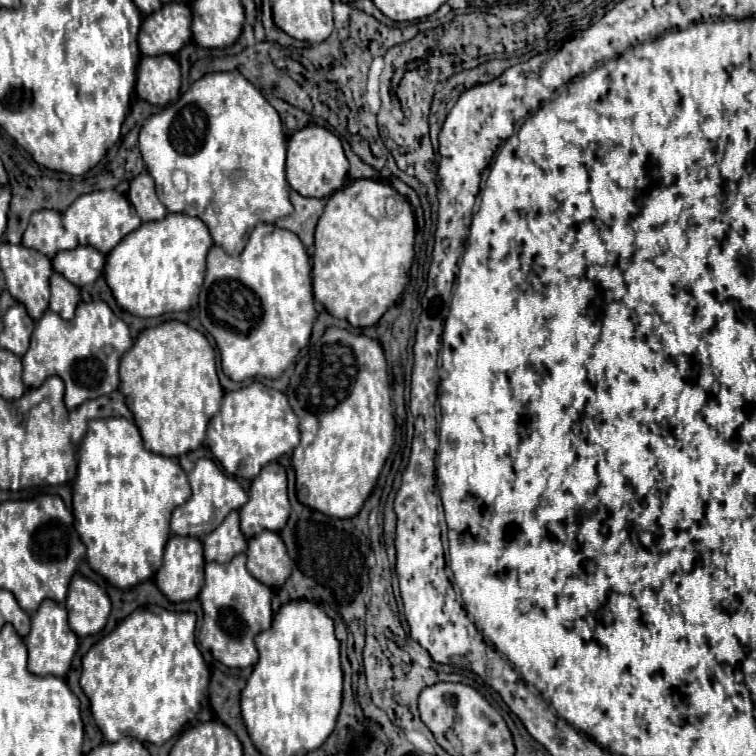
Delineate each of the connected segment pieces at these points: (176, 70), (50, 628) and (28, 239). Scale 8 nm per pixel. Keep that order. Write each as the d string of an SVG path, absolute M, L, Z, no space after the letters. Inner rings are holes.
M172 55L142 57L138 67L136 93L152 105L168 105L180 93L180 65Z
M46 599L42 607L32 615L32 629L24 637L28 645L28 671L34 675L56 675L56 677L66 677L72 657L78 649L78 635L70 631L70 625L66 623L66 609L52 601Z
M42 209L32 213L22 245L42 251L46 257L54 257L58 251L78 247L78 239L64 229L62 215L58 211Z

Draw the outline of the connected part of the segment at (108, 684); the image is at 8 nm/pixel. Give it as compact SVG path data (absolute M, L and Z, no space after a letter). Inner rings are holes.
M160 605L134 609L122 619L112 633L102 637L82 657L80 685L90 699L90 709L96 725L106 741L118 741L118 733L126 733L138 741L162 745L176 735L184 725L196 719L200 703L208 691L210 668L196 645L196 615L192 611L168 611Z

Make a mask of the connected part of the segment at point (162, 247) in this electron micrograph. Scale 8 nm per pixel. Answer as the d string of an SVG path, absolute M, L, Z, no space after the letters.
M168 213L160 221L142 223L136 231L126 235L118 247L114 247L106 257L106 283L112 289L116 303L132 315L138 317L158 317L170 311L188 311L198 305L198 293L206 273L206 255L214 245L208 227L198 219L186 213Z

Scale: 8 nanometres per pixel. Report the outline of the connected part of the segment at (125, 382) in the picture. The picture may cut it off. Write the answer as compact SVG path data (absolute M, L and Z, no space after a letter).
M166 321L158 327L146 329L138 335L134 347L122 355L120 361L120 391L126 395L130 409L134 413L134 423L138 425L148 451L166 457L180 457L192 449L198 449L204 441L206 425L212 415L218 413L224 389L220 387L216 373L216 353L208 339L196 329L180 321Z

